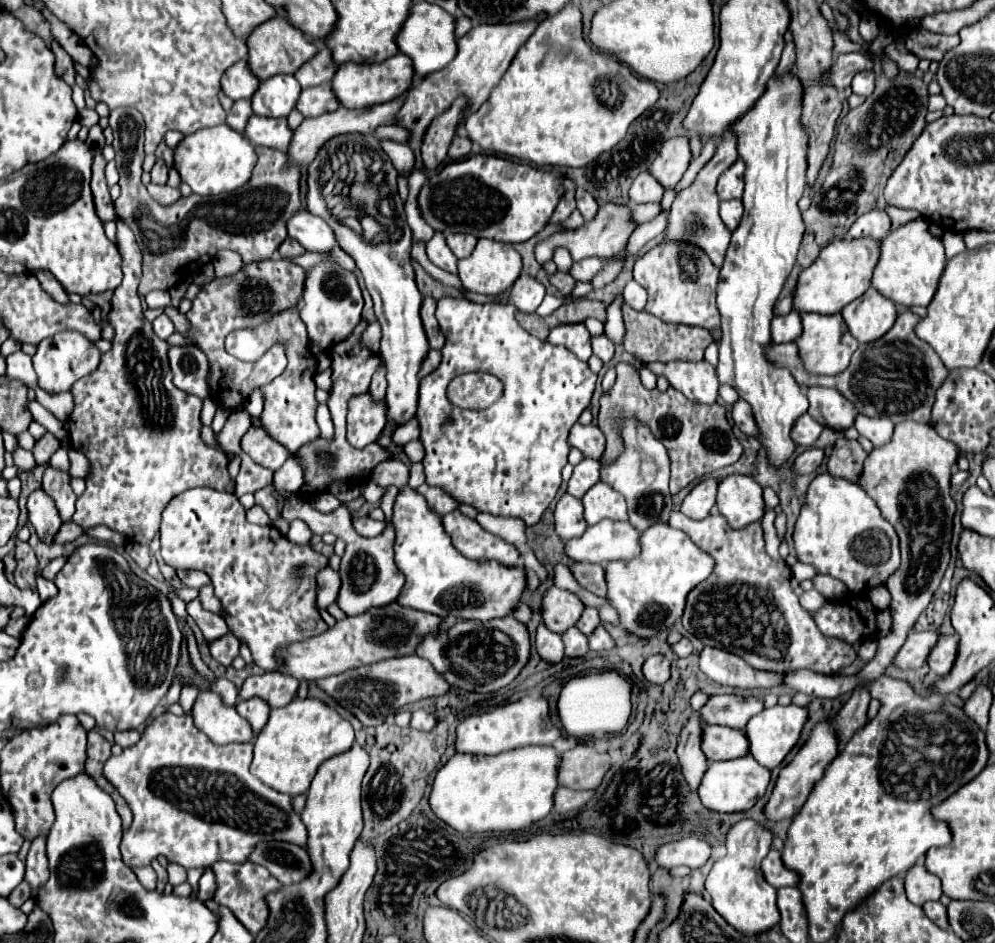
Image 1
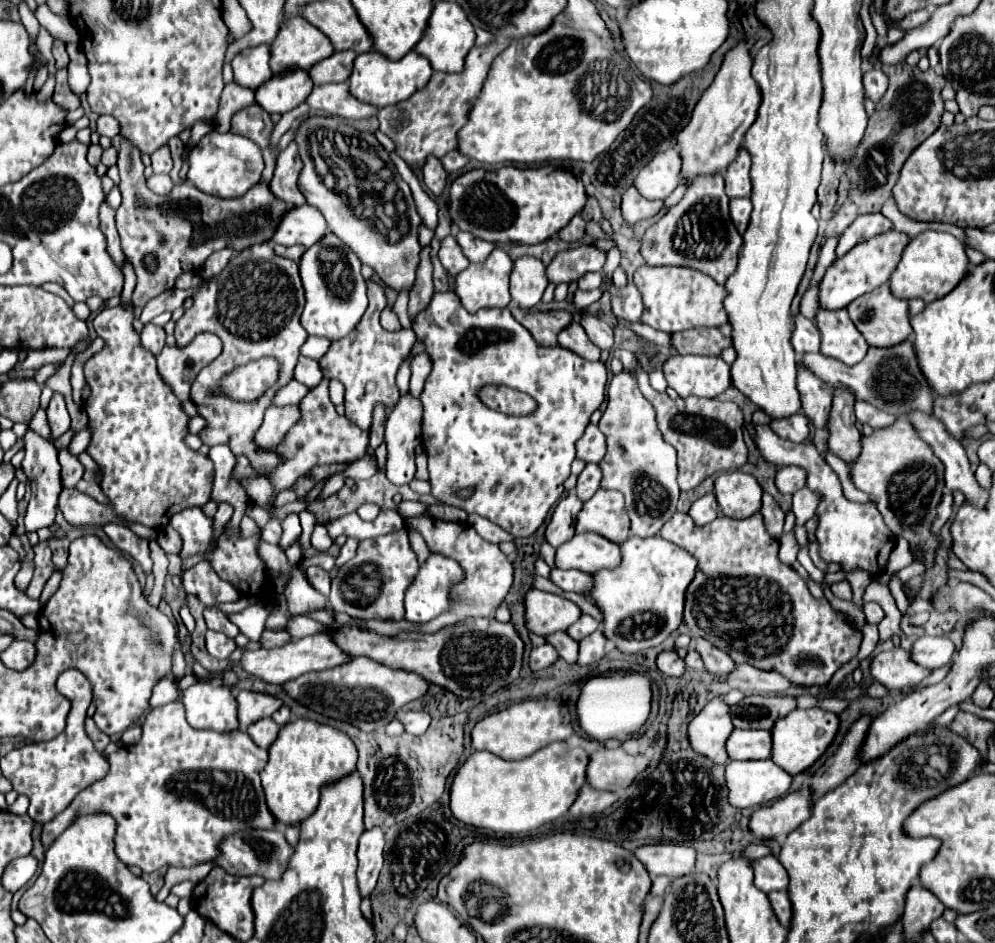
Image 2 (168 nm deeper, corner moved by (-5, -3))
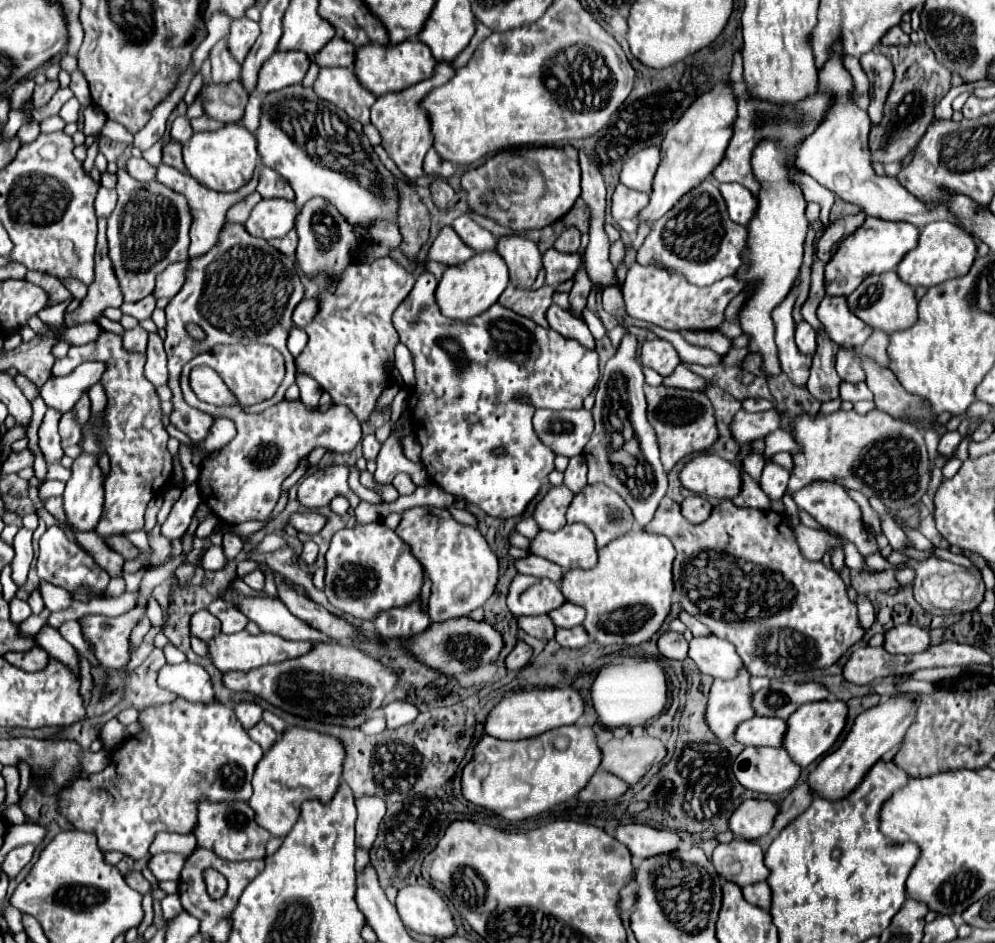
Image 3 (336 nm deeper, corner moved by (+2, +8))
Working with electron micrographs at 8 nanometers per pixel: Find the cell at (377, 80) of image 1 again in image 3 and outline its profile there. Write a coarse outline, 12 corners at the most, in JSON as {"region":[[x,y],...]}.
{"region":[[417,38],[357,48],[353,72],[375,96],[431,78]]}

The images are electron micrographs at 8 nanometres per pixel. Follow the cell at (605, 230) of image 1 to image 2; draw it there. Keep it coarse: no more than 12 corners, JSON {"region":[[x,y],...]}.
{"region":[[596,245],[558,251],[546,267],[552,283],[600,271],[606,251]]}

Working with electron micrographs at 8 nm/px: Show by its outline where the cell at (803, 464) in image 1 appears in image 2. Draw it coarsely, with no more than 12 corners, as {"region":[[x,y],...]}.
{"region":[[780,467],[776,487],[780,493],[796,493],[806,485],[806,469]]}

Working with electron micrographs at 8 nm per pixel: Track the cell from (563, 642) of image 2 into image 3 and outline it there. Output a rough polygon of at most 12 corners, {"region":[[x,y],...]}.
{"region":[[513,616],[529,636],[553,640],[549,616]]}

